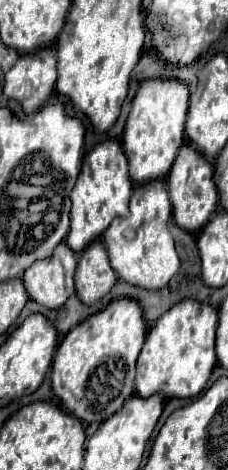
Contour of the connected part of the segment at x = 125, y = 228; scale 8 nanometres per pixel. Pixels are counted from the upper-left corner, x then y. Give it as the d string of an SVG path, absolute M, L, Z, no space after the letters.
M149 182L145 186L137 186L133 190L129 210L131 212L127 218L115 218L115 222L111 222L111 226L103 234L105 246L109 250L111 266L121 280L133 286L151 288L151 290L163 288L179 270L179 258L167 228L171 216L171 202L165 184Z

